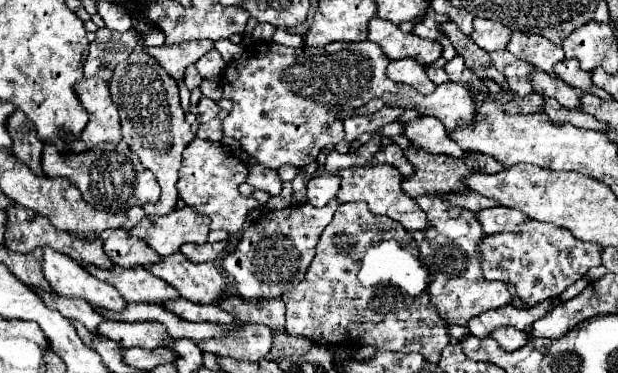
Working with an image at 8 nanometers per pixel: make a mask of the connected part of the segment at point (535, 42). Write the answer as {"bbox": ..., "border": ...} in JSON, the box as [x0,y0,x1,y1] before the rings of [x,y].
{"bbox":[507,32,564,77],"border":[[[513,32],[507,51],[521,61],[535,65],[535,69],[549,73],[551,77],[555,77],[555,65],[564,60],[563,49],[539,34],[527,36],[527,33]]]}

